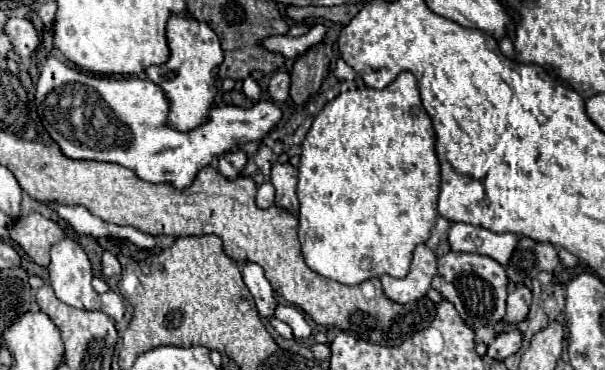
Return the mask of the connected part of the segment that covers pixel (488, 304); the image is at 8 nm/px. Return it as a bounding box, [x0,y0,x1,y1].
[432,251,508,329]

